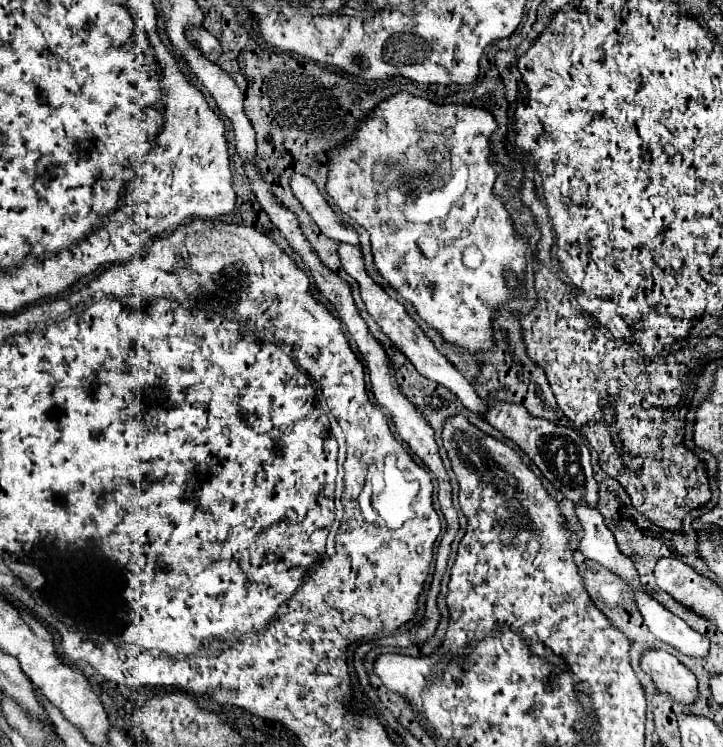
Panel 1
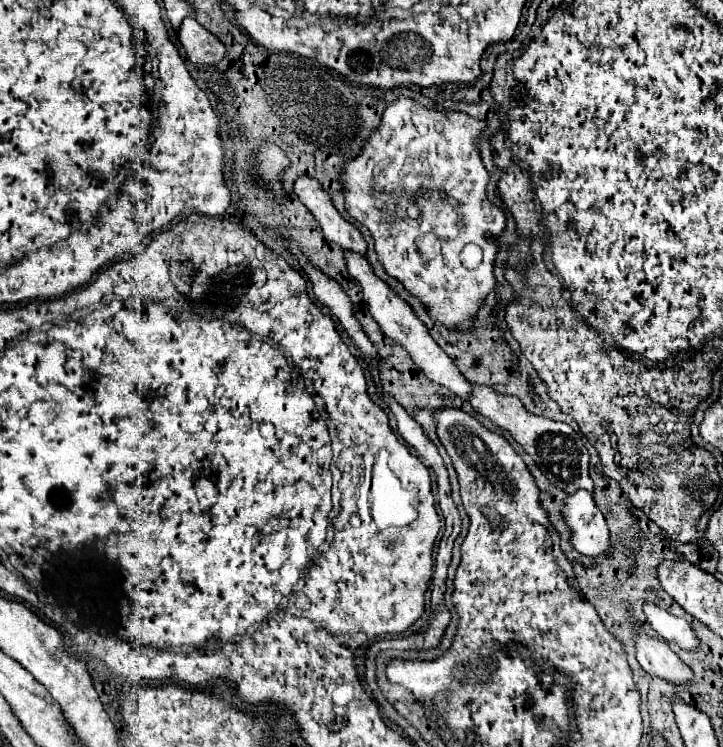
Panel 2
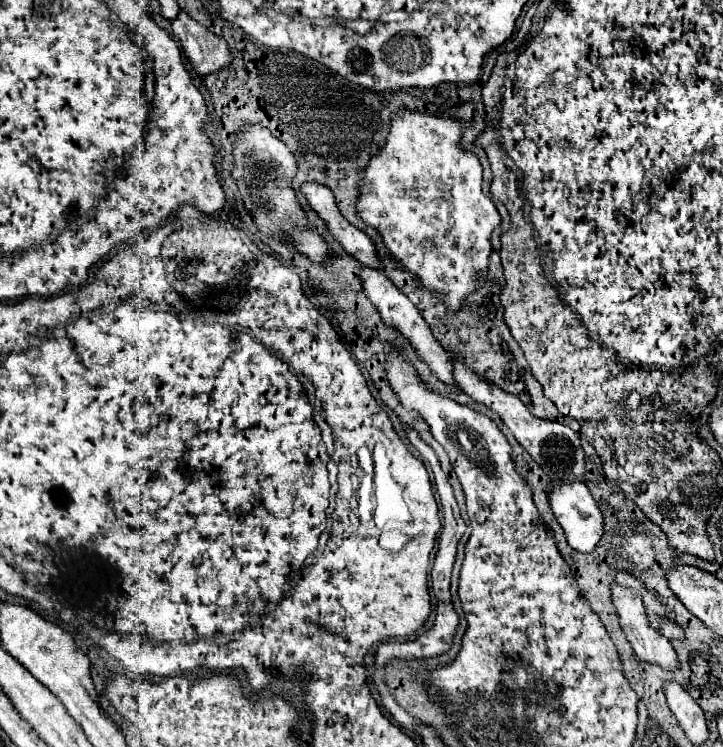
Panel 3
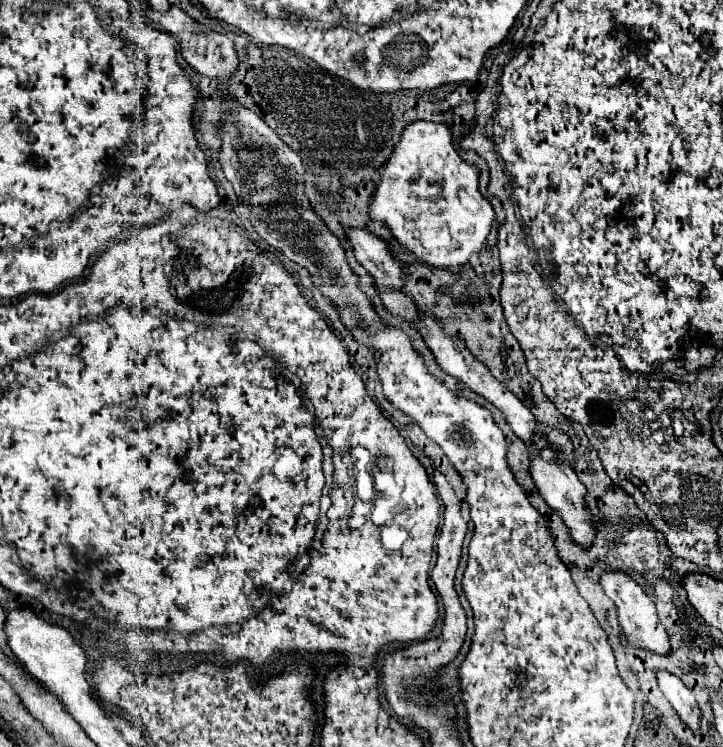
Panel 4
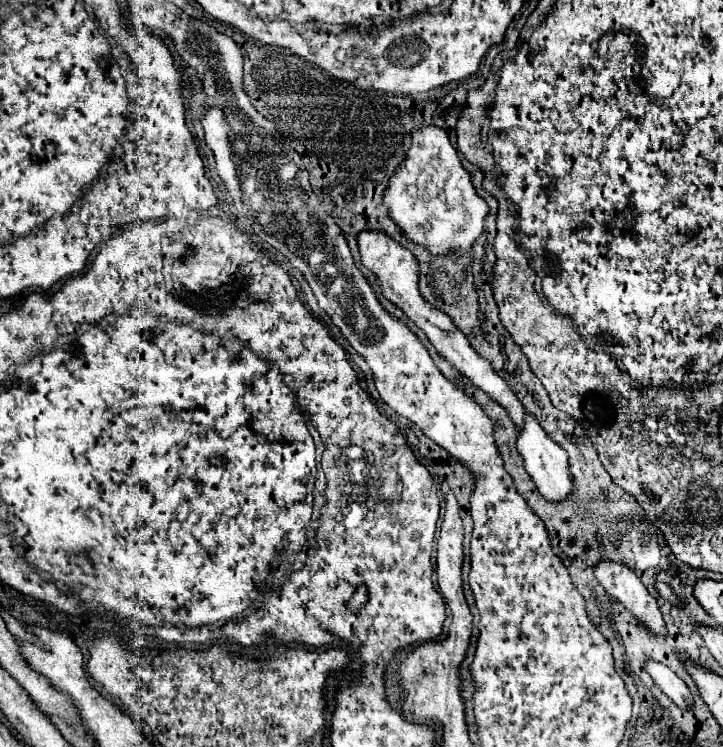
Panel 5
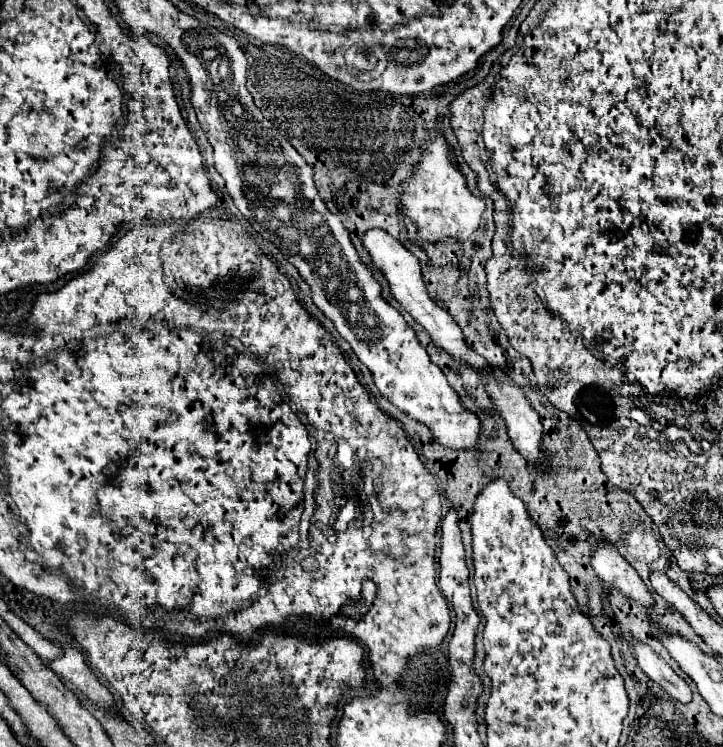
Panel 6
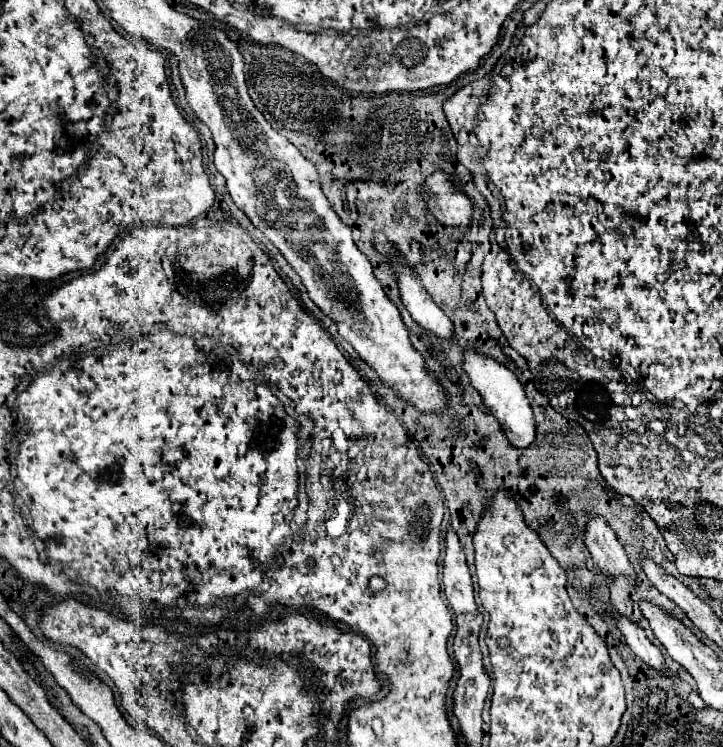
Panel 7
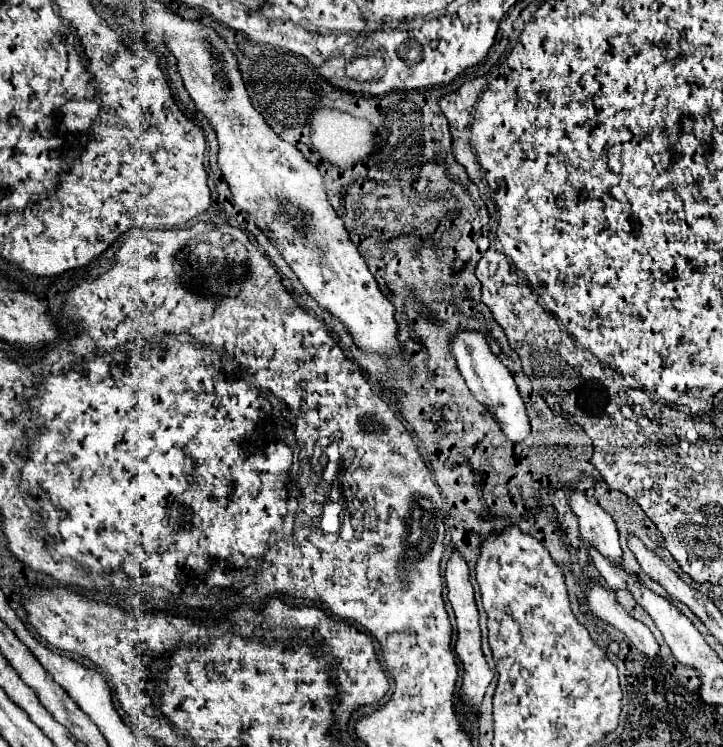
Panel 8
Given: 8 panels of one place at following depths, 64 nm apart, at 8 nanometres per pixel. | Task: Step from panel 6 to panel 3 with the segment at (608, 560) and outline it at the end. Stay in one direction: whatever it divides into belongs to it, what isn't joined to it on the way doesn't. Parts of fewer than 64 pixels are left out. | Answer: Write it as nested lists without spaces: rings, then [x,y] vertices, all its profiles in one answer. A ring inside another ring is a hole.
[[[614,582],[610,586],[610,590],[612,590],[612,602],[614,602],[618,618],[620,618],[620,626],[624,630],[630,646],[634,648],[636,656],[640,660],[646,660],[650,664],[658,664],[662,668],[670,668],[670,670],[678,668],[678,658],[676,658],[676,652],[674,652],[670,640],[664,638],[664,636],[660,636],[660,632],[650,626],[648,616],[646,616],[646,606],[642,602],[642,596],[636,590],[632,590],[632,588],[624,586],[624,584],[618,584],[618,582]]]

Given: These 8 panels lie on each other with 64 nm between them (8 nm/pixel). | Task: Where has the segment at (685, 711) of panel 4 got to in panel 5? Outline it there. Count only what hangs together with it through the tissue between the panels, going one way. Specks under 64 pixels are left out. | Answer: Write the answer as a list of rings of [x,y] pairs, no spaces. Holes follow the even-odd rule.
[[[646,658],[644,668],[650,674],[650,678],[654,680],[654,684],[668,698],[672,698],[680,708],[690,708],[692,706],[692,694],[690,694],[688,686],[668,666],[664,666],[664,664],[660,664],[660,662],[652,660],[652,658]]]

